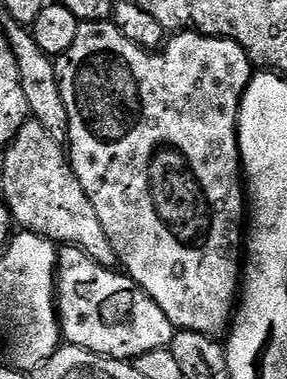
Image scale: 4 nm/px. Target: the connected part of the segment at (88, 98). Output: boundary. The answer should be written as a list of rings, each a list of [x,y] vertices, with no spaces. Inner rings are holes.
[[[82,22],[79,26],[79,34],[75,38],[75,46],[71,46],[71,50],[67,55],[60,57],[59,60],[59,67],[57,70],[59,94],[63,94],[63,103],[67,105],[67,122],[69,123],[69,138],[67,141],[69,165],[78,176],[79,183],[86,192],[87,198],[91,200],[91,204],[95,208],[95,212],[103,224],[103,231],[107,234],[107,238],[110,239],[110,244],[114,248],[120,267],[124,269],[127,275],[131,277],[150,298],[153,299],[155,306],[159,306],[159,310],[163,310],[163,314],[167,314],[167,318],[172,322],[174,329],[183,332],[198,332],[204,336],[217,338],[222,335],[220,333],[221,331],[224,333],[226,329],[230,327],[231,321],[235,315],[235,301],[239,296],[239,281],[243,276],[243,229],[247,224],[247,192],[243,187],[241,147],[237,141],[237,119],[241,116],[241,100],[244,98],[249,81],[253,79],[254,75],[254,64],[249,61],[249,56],[243,50],[243,46],[239,46],[233,40],[228,40],[222,36],[205,36],[203,33],[196,30],[182,30],[176,34],[170,35],[160,50],[150,50],[147,48],[140,48],[138,44],[131,42],[111,22]]]

